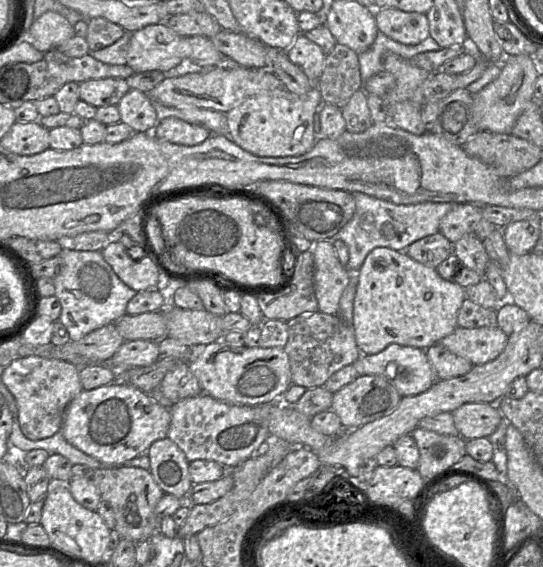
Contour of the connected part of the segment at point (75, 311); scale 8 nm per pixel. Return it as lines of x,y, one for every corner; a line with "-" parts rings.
63,248
59,256
59,271
53,278
55,296
62,306
59,321
66,327
71,341
78,341
88,333
126,315
127,304
137,292
117,276
101,251

